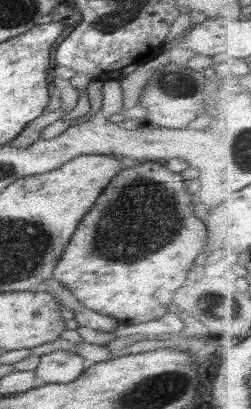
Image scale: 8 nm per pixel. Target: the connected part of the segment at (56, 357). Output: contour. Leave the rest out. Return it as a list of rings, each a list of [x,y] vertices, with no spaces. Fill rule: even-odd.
[[[56,350],[50,353],[41,351],[40,363],[36,367],[36,384],[66,384],[76,380],[84,370],[85,358],[71,350]]]

